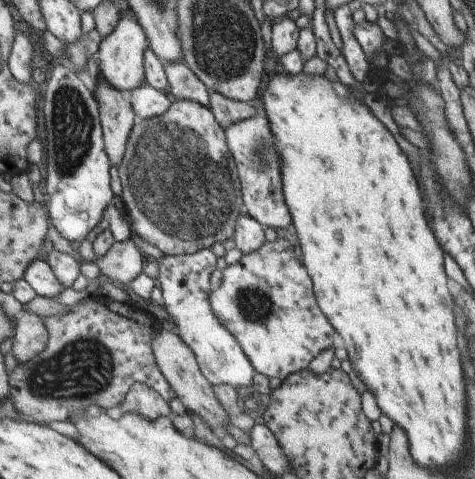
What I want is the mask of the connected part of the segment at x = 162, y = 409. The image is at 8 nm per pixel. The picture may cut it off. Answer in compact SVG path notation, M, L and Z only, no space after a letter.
M139 382L128 389L120 408L119 412L136 412L148 420L167 416L170 412L167 402L156 391Z

